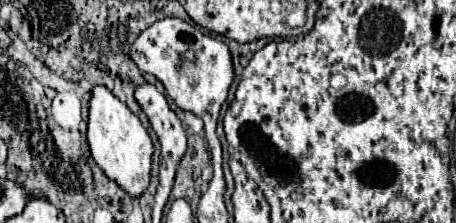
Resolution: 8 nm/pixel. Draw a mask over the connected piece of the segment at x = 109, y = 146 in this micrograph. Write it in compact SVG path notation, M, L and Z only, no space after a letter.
M99 84L91 90L87 136L91 156L97 162L97 166L107 174L107 178L115 180L131 196L141 196L149 186L153 142L147 130L143 128L141 120L127 108L127 104L123 104L105 86Z

